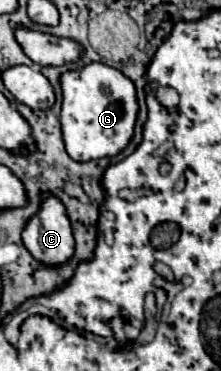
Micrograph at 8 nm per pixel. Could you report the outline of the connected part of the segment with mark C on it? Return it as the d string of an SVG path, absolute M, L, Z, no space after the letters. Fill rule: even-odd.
M42 192L40 210L26 222L22 242L44 264L62 264L74 252L74 238L64 204L50 192Z

